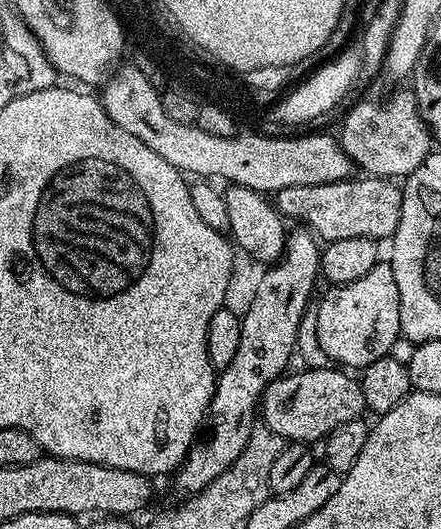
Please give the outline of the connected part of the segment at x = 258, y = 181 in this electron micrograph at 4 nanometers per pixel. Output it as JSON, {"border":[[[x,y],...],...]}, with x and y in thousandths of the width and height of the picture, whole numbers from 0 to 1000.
{"border":[[[351,164],[338,170],[338,208],[342,272],[333,272],[333,280],[361,287],[379,310],[422,333],[447,329],[438,333],[456,340],[512,336],[512,346],[558,352],[610,371],[642,355],[778,344],[805,329],[800,301],[757,255],[755,261],[746,253],[692,253],[685,261],[608,261],[601,253],[553,251],[526,261],[478,257],[478,250],[460,250],[444,234],[417,238],[388,227]]]}

